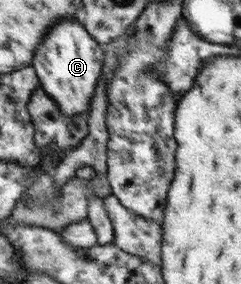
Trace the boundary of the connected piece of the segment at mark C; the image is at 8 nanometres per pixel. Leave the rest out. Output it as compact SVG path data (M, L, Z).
M65 19L49 33L49 39L45 39L37 53L34 66L42 88L56 99L64 113L69 117L88 114L99 85L101 69L104 69L103 51L97 40L93 41L91 33L77 23L77 19Z

